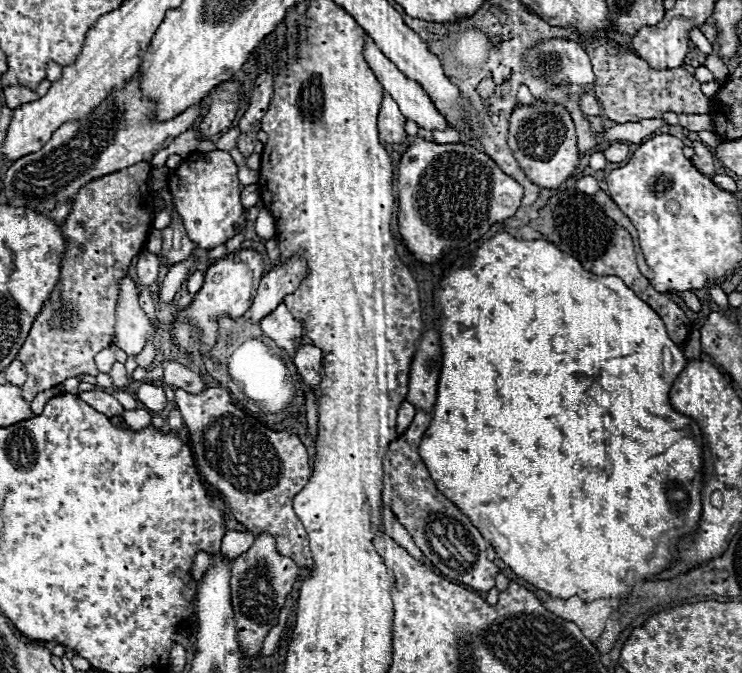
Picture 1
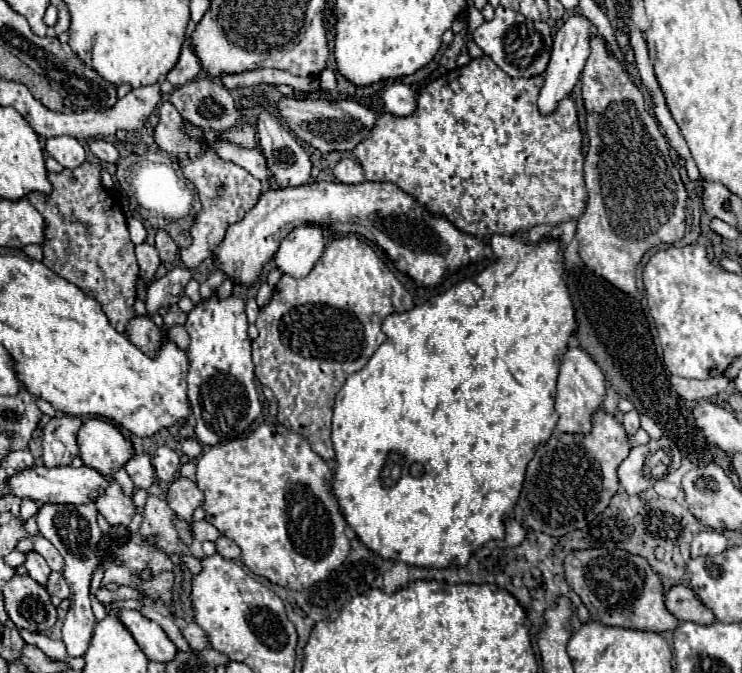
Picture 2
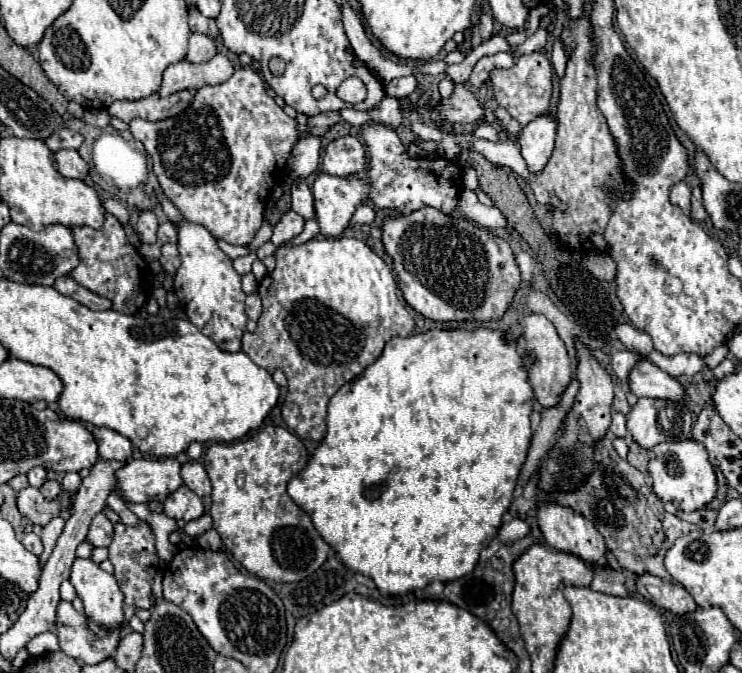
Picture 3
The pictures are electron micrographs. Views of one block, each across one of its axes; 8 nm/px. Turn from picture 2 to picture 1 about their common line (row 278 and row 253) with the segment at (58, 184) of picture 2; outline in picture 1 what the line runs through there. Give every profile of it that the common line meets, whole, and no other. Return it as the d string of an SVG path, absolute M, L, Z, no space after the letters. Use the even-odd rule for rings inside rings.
M138 162L126 170L110 172L84 184L74 198L74 208L62 226L66 252L60 280L16 356L28 370L28 378L22 386L22 396L28 402L32 402L38 392L54 388L68 378L98 374L94 356L114 340L118 284L152 228L154 210L152 204L148 204L148 174L150 162Z

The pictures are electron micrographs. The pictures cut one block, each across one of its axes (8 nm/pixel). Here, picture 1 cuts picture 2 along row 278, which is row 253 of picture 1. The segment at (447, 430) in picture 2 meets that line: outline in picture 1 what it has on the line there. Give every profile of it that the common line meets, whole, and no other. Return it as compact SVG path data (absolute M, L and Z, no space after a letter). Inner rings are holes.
M506 230L494 234L492 238L484 240L482 246L478 246L476 250L469 254L460 256L452 266L445 270L441 281L440 304L442 304L442 326L438 326L440 330L440 344L442 344L442 370L440 370L440 380L438 380L438 398L436 398L436 406L432 412L432 422L430 428L426 430L422 444L420 444L420 456L424 460L424 464L430 470L432 480L436 482L438 490L442 494L446 494L450 500L454 500L454 504L470 518L470 522L474 525L486 540L490 540L490 544L496 548L496 554L502 558L502 562L506 566L512 568L512 572L516 576L520 576L522 580L534 584L536 588L548 592L550 596L556 598L572 598L572 596L580 596L584 602L592 602L596 598L614 598L614 600L622 600L628 598L628 586L636 586L640 582L646 582L650 578L654 578L658 572L668 570L670 566L670 558L674 556L674 540L680 540L682 536L690 534L700 520L702 514L702 502L700 502L700 488L702 488L702 432L698 428L698 424L694 424L688 416L678 414L668 400L668 392L672 388L672 382L680 376L680 372L684 370L684 366L688 364L684 358L684 352L668 338L664 322L660 320L660 316L644 302L640 300L620 278L616 276L596 276L588 270L582 268L582 264L572 258L570 254L564 254L556 244L548 242L548 240L522 240L522 238L514 238L512 234L508 234Z

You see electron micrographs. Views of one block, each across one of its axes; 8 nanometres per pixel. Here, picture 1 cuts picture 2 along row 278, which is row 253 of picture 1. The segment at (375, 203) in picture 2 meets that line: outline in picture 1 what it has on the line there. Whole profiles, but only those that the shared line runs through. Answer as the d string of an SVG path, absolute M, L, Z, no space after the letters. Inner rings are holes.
M416 138L410 148L402 154L398 164L398 230L408 246L408 250L422 262L432 264L442 258L442 254L464 248L472 242L476 242L488 228L498 222L506 220L516 214L520 200L524 196L524 188L510 176L506 176L498 164L486 156L480 154L476 148L466 144L436 144L432 140ZM236 250L228 254L226 258L216 260L208 270L206 270L206 280L200 292L194 296L192 304L184 310L178 310L172 322L172 340L174 344L186 352L186 354L200 354L200 356L210 356L210 350L216 346L218 340L218 318L228 316L228 318L240 318L248 312L258 282L264 272L264 262L262 256L254 250Z

